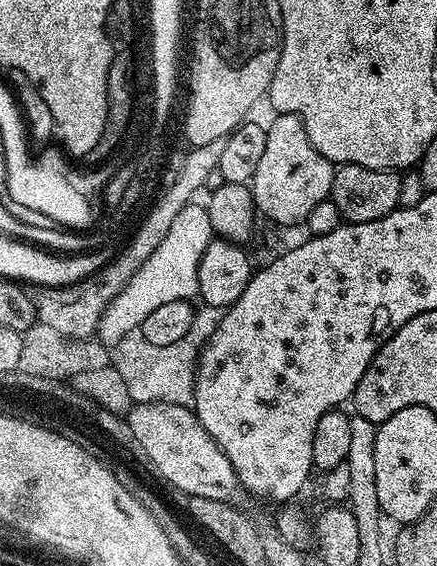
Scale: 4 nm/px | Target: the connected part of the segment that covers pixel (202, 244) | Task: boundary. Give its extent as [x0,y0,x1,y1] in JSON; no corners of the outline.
[97,202,214,346]

